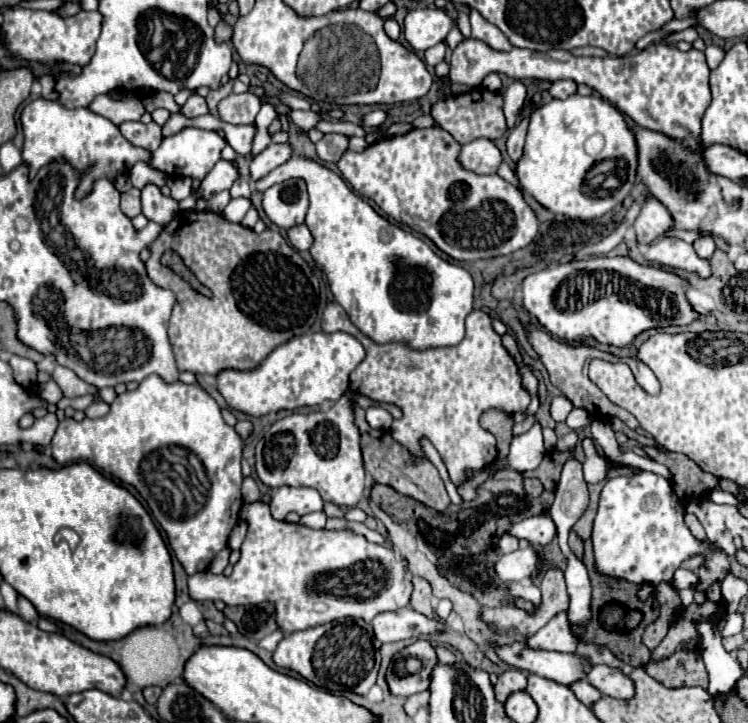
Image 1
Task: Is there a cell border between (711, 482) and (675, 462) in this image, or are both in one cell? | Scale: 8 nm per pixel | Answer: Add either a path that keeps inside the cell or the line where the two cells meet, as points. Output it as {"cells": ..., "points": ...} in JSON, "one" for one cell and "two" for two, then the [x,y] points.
{"cells":"one","points":[[693,472]]}

